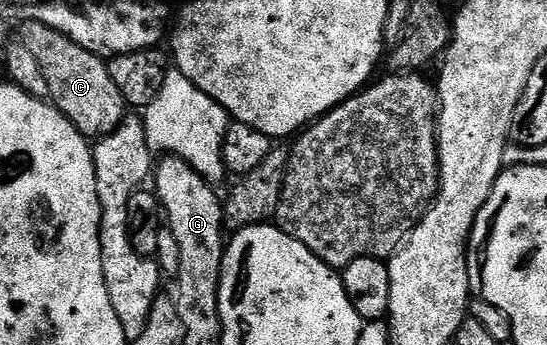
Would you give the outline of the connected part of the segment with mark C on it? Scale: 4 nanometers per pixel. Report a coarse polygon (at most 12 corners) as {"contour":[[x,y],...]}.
{"contour":[[38,21],[20,44],[48,100],[87,139],[124,123],[108,64]]}

